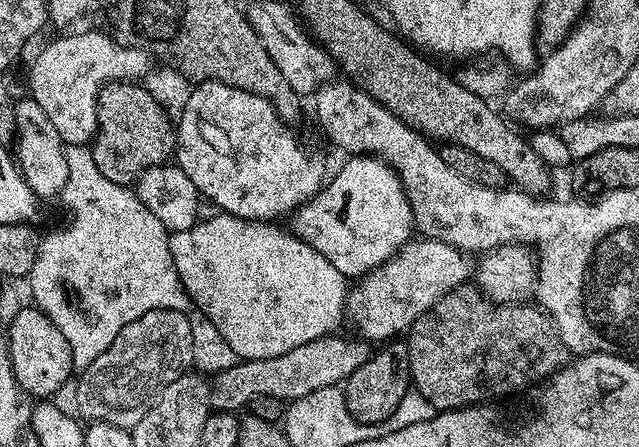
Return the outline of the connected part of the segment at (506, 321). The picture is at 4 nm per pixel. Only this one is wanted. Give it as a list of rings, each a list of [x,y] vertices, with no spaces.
[[[464,286],[445,294],[417,322],[405,336],[409,354],[411,383],[435,409],[451,412],[454,408],[472,408],[474,404],[499,402],[502,396],[511,396],[530,384],[538,385],[558,372],[569,360],[569,349],[555,329],[555,323],[542,308],[531,302],[522,304],[495,304],[478,288]]]

